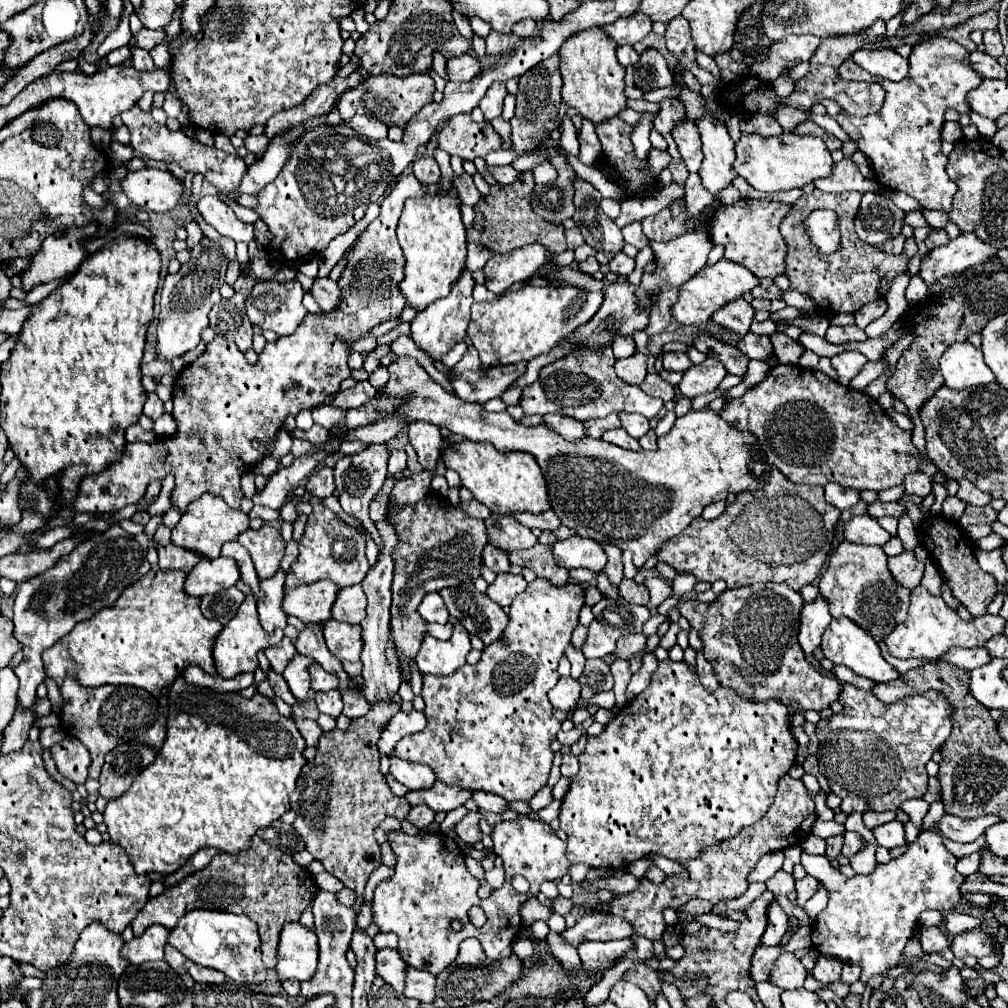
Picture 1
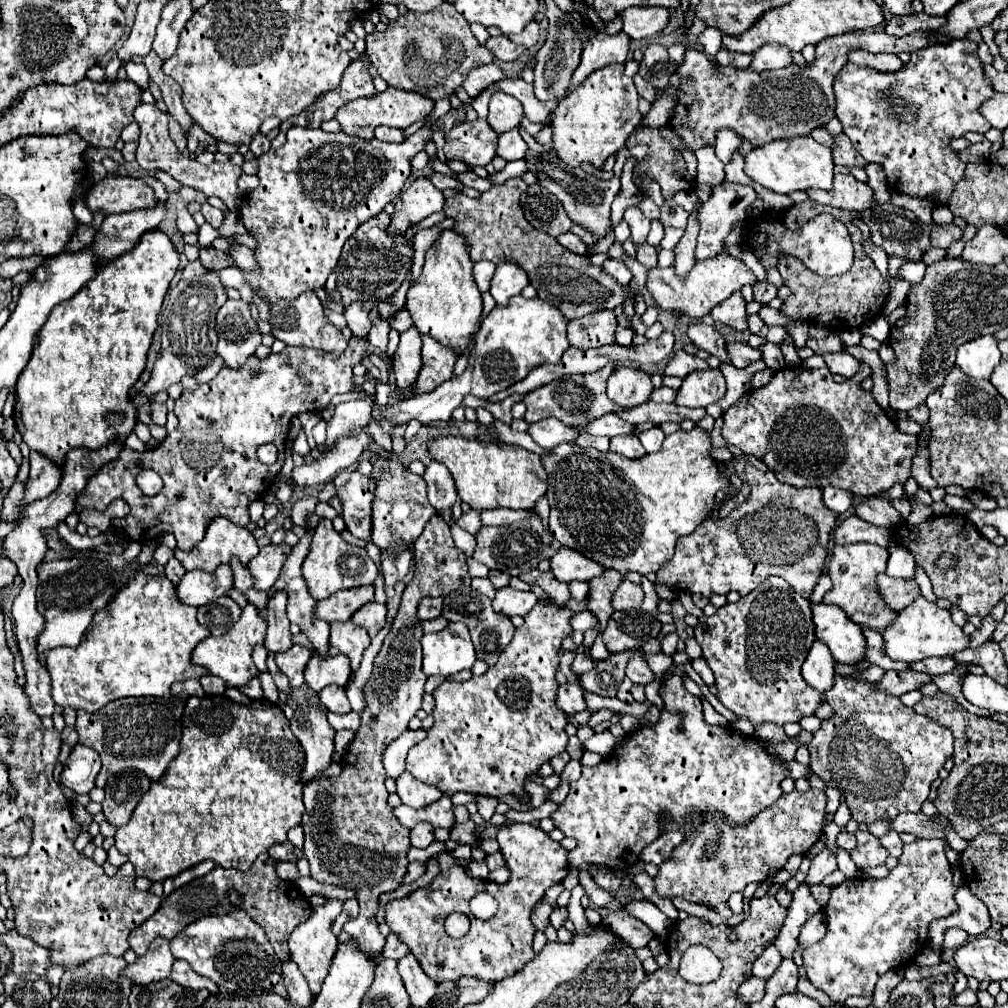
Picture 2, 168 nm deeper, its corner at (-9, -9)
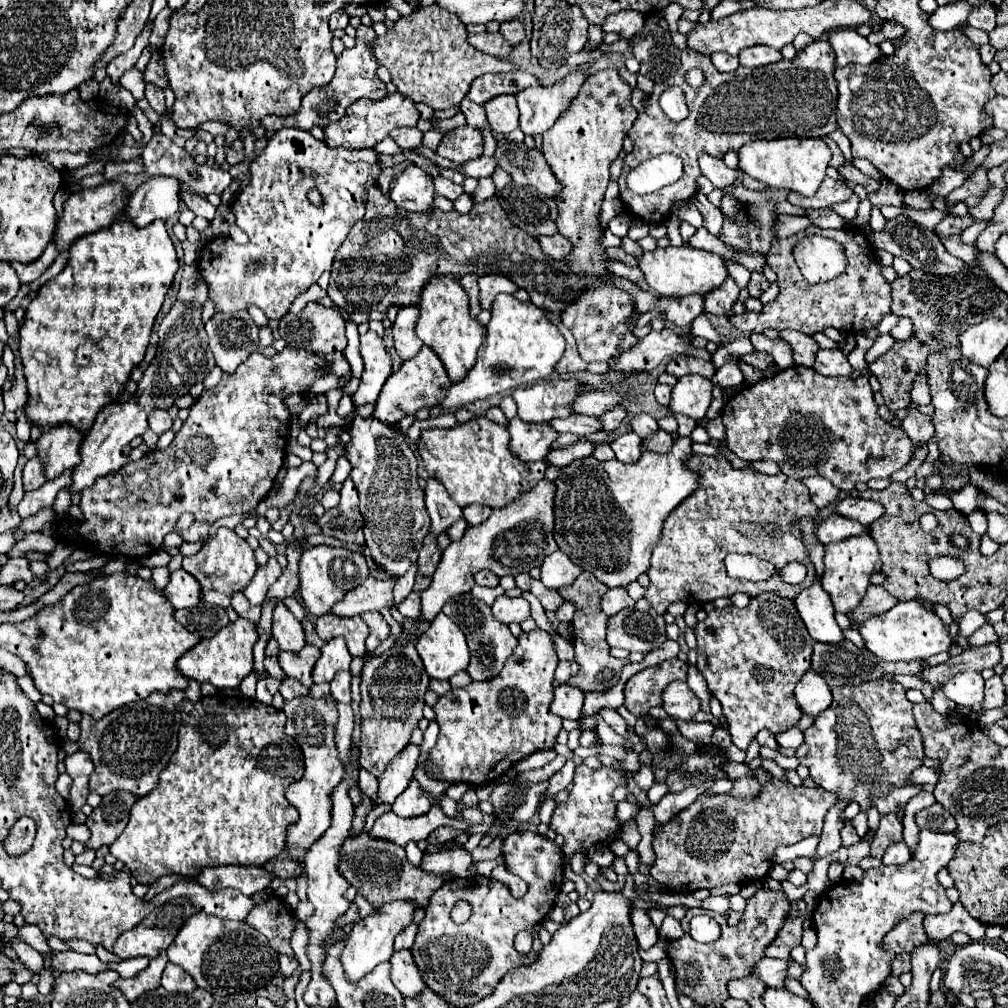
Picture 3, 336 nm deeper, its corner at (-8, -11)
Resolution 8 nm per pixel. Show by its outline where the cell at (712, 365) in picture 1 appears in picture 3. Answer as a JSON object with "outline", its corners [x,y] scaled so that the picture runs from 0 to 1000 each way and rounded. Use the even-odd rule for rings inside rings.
{"outline":[[[682,372],[672,378],[668,384],[668,394],[664,400],[664,406],[670,412],[680,412],[686,416],[697,416],[701,410],[701,404],[705,402],[705,388],[707,382],[703,376],[697,376],[693,372]]]}

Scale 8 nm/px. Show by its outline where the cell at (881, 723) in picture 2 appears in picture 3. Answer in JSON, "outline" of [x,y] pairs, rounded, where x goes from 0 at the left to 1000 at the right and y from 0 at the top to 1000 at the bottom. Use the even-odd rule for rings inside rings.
{"outline":[[[868,674],[854,678],[850,682],[826,682],[824,684],[826,697],[822,703],[818,703],[807,719],[797,727],[799,735],[795,741],[791,741],[789,751],[795,759],[799,759],[805,765],[805,773],[816,781],[818,785],[824,785],[834,795],[850,795],[856,805],[864,803],[864,797],[860,793],[862,787],[878,789],[886,781],[904,779],[902,769],[906,763],[914,759],[916,747],[916,733],[910,723],[910,717],[906,713],[906,699],[898,691],[898,684],[884,676],[884,674]]]}

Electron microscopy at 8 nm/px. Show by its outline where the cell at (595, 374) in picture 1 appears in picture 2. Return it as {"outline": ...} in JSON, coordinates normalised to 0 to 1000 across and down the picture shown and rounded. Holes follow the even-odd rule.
{"outline":[[[601,362],[599,366],[591,368],[591,370],[583,370],[583,372],[563,372],[563,374],[556,374],[540,384],[530,386],[528,390],[522,392],[520,400],[522,400],[522,412],[520,416],[524,420],[532,420],[544,414],[556,416],[560,422],[565,424],[579,424],[583,422],[583,418],[589,418],[591,414],[597,414],[601,410],[611,410],[611,408],[619,408],[621,404],[611,402],[609,398],[603,398],[601,392],[601,376],[605,374],[605,370],[611,366],[611,362]]]}

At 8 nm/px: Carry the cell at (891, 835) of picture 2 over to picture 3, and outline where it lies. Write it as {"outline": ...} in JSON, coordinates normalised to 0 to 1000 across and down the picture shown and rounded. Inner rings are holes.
{"outline":[[[892,834],[892,836],[886,836],[878,844],[874,854],[876,854],[876,858],[896,858],[896,856],[900,856],[900,852],[904,852],[902,842],[900,842],[900,838],[896,834]]]}

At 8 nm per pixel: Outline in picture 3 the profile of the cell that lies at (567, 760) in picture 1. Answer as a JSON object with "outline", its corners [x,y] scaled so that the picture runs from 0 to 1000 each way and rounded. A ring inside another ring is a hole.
{"outline":[[[564,753],[564,755],[559,759],[559,763],[553,765],[553,767],[547,771],[547,775],[545,775],[547,783],[549,783],[551,787],[559,785],[559,783],[568,775],[568,765],[570,765],[570,757]]]}

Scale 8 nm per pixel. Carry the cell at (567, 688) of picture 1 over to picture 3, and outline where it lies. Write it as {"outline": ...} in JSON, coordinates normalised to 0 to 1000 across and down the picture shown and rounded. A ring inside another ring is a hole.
{"outline":[[[551,682],[551,693],[547,697],[547,705],[551,709],[555,709],[557,713],[566,713],[566,715],[574,715],[576,709],[576,701],[578,701],[578,686],[574,686],[572,682]]]}

